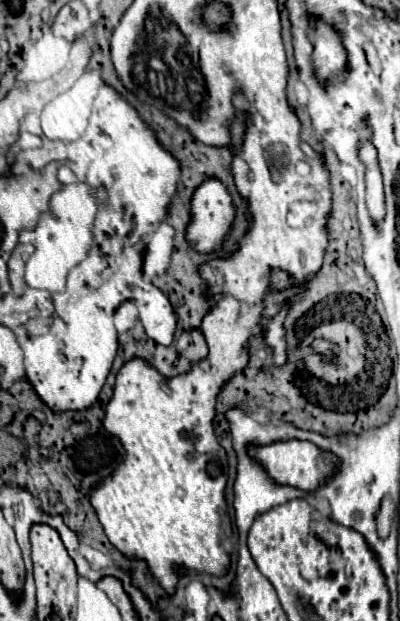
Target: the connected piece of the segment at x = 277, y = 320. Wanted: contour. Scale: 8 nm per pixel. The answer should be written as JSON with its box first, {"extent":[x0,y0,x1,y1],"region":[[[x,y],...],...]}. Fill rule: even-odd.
{"extent":[266,305,288,365],"region":[[[284,305],[282,311],[270,321],[270,325],[268,325],[268,335],[266,335],[268,345],[274,347],[274,363],[276,363],[276,365],[284,365],[284,363],[286,363],[286,339],[284,339],[284,327],[282,327],[286,309],[288,309],[288,305]]]}

